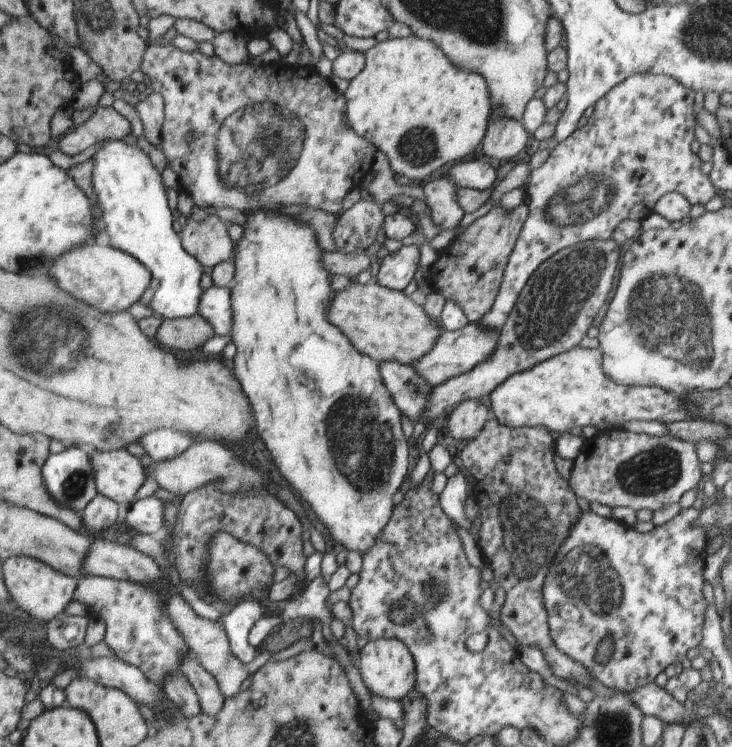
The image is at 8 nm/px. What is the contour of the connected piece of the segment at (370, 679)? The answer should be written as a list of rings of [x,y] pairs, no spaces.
[[[391,637],[367,641],[358,650],[358,654],[356,668],[369,693],[398,701],[414,688],[414,683],[417,681],[417,669],[413,654],[403,641]]]

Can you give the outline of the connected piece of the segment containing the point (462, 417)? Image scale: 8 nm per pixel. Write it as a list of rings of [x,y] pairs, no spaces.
[[[479,399],[464,400],[449,415],[447,432],[457,440],[470,441],[482,430],[481,426],[487,422],[487,414],[487,406],[483,406]]]

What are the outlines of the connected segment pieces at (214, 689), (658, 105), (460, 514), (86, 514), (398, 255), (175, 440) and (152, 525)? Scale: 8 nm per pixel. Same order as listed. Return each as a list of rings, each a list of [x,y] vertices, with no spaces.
[[[189,654],[182,660],[182,673],[189,679],[189,682],[195,687],[199,695],[200,712],[208,715],[216,715],[222,707],[224,696],[219,692],[217,683],[211,674],[209,674],[200,664],[195,655]]]
[[[653,73],[636,74],[610,88],[594,104],[585,124],[576,128],[567,139],[557,141],[545,162],[530,170],[522,188],[525,204],[531,204],[531,220],[525,220],[522,224],[523,236],[519,236],[519,244],[514,244],[515,256],[511,256],[511,264],[506,264],[507,276],[502,276],[503,292],[498,292],[499,300],[494,300],[495,308],[490,308],[491,312],[487,311],[475,323],[486,329],[501,331],[527,279],[558,250],[588,240],[609,239],[621,220],[629,218],[641,221],[666,193],[681,193],[691,207],[703,206],[715,194],[713,182],[709,182],[709,176],[701,172],[700,158],[691,154],[689,148],[693,140],[691,104],[693,91],[673,77]]]
[[[458,471],[446,480],[439,496],[439,504],[446,516],[469,532],[471,523],[465,518],[463,503],[467,498],[465,494],[465,477]]]
[[[98,493],[83,511],[84,527],[88,530],[87,535],[106,531],[119,520],[119,506],[114,500]]]
[[[417,245],[402,246],[392,254],[388,254],[379,265],[375,278],[377,284],[403,291],[413,279],[418,267],[419,247]]]
[[[155,430],[139,442],[153,462],[157,463],[181,456],[193,443],[195,440],[189,434],[177,430]]]
[[[153,496],[139,499],[129,507],[126,522],[137,533],[159,538],[166,526],[166,504]]]

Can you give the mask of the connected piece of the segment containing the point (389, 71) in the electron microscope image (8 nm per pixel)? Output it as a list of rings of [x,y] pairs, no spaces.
[[[413,34],[405,38],[388,37],[363,54],[364,67],[344,91],[347,124],[385,154],[395,177],[421,180],[443,164],[465,158],[485,138],[491,104],[484,78],[479,73],[459,69],[434,42]]]

